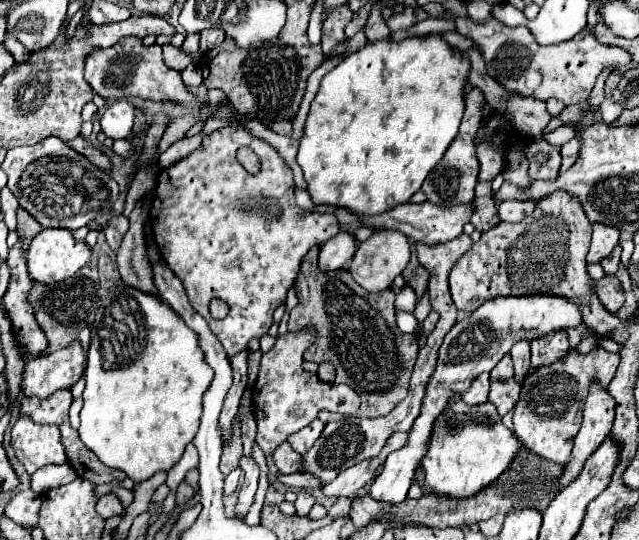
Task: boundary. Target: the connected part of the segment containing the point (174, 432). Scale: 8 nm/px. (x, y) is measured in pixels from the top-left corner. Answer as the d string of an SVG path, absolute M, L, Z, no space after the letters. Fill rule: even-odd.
M126 283L116 285L114 289L110 289L108 297L102 301L102 309L96 311L96 321L92 323L92 343L90 343L90 351L88 351L88 367L86 367L86 389L84 389L84 407L80 411L80 439L84 441L84 445L88 445L90 451L94 451L98 455L98 459L108 465L108 467L116 467L122 469L132 481L144 481L150 479L156 471L164 469L168 471L170 467L174 467L178 463L178 459L182 457L186 445L196 437L196 429L200 427L200 413L202 413L202 395L206 391L206 387L212 381L212 369L208 367L208 363L204 361L204 351L200 349L198 337L196 333L192 333L192 329L188 329L188 325L184 325L184 321L180 321L178 313L168 307L160 297L152 295L152 293L144 293L140 289L134 289ZM104 349L112 349L116 351L118 363L112 365L112 369L104 369Z

